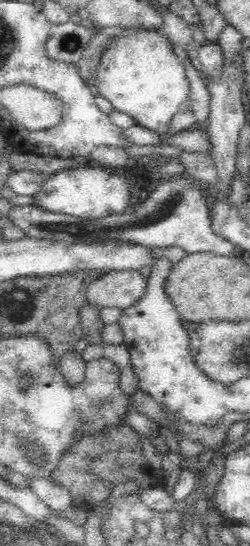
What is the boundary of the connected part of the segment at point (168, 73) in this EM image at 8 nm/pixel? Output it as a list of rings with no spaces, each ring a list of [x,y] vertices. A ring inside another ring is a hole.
[[[128,28],[109,44],[95,77],[100,95],[112,104],[112,109],[128,114],[142,128],[160,135],[170,134],[172,118],[189,99],[190,84],[168,38],[160,36],[157,29]]]

